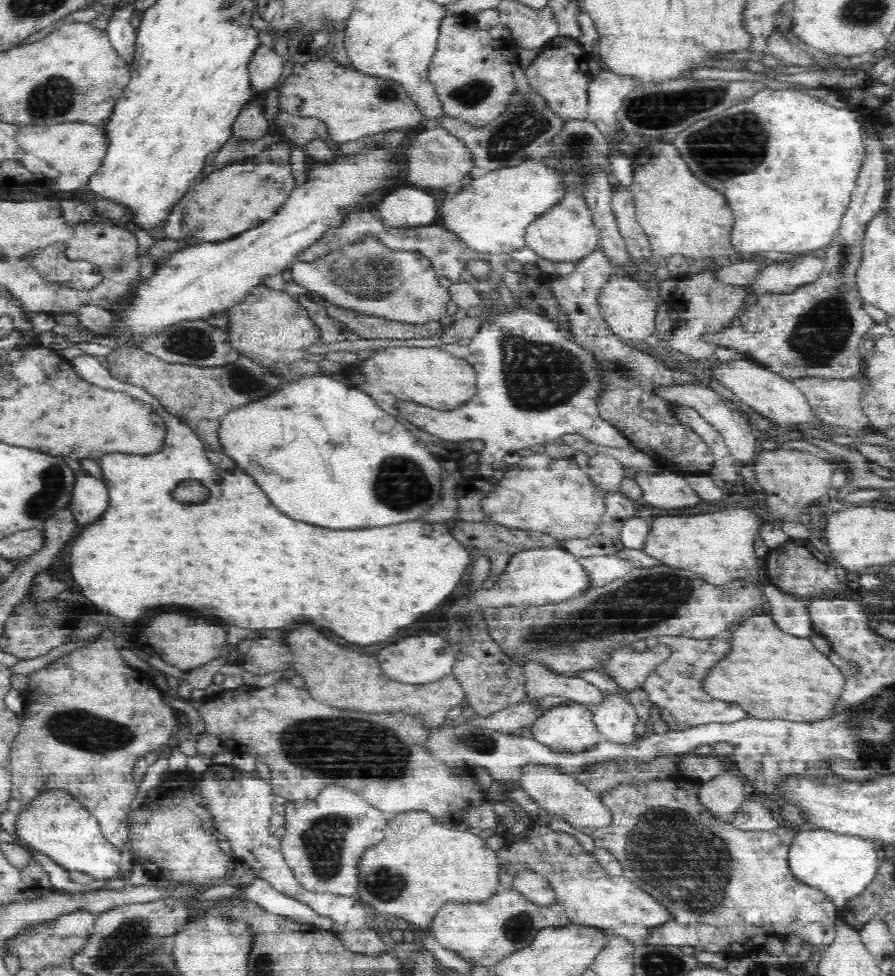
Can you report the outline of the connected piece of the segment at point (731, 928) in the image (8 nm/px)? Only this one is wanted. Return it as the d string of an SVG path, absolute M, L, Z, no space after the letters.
M683 777L652 779L647 782L624 782L624 784L616 784L604 792L598 792L600 802L608 812L610 812L611 820L608 825L604 827L576 827L574 824L567 822L574 830L582 832L592 838L594 841L594 847L602 850L607 850L609 854L612 854L616 860L622 865L623 876L630 880L634 885L644 888L644 890L650 890L652 896L656 896L658 900L662 900L662 904L667 905L670 908L672 914L675 914L673 921L660 925L655 931L652 931L651 937L647 940L648 945L658 944L674 944L682 947L683 945L690 945L696 948L698 951L708 952L722 952L727 955L730 953L730 948L735 942L743 942L744 940L756 936L756 928L760 928L758 934L764 934L764 922L790 922L792 918L796 918L800 914L800 910L806 910L806 920L808 922L818 922L818 920L828 920L830 916L834 916L834 912L838 912L837 906L833 903L833 900L818 887L808 885L802 881L798 881L796 875L790 868L790 848L796 838L797 829L786 827L781 824L777 828L771 830L744 830L736 828L731 821L722 821L716 817L715 812L708 810L699 799L700 783L694 781L686 781Z

